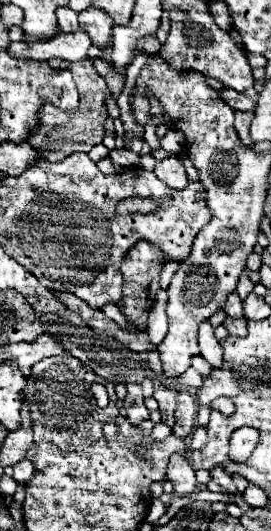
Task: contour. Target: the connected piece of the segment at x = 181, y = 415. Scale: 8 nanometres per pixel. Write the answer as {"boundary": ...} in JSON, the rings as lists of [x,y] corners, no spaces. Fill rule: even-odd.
{"boundary":[[[180,391],[177,397],[177,409],[175,411],[177,423],[173,427],[173,435],[185,439],[196,425],[197,413],[198,405],[194,397],[187,391]]]}

